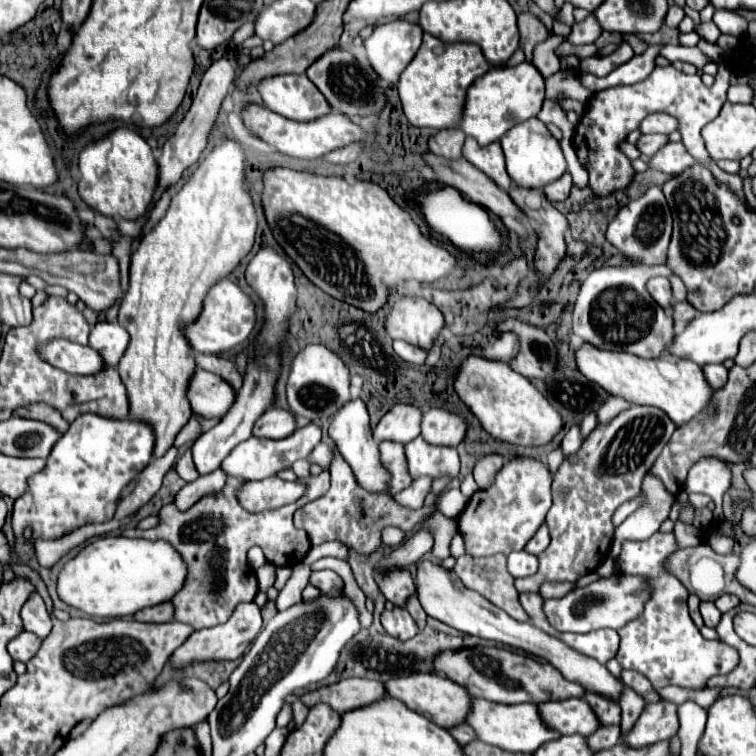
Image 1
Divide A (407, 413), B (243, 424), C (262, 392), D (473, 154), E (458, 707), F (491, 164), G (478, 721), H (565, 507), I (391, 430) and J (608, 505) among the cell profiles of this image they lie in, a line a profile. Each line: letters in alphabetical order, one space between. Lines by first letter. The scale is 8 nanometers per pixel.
A I
B C
D F
E
G
H J

